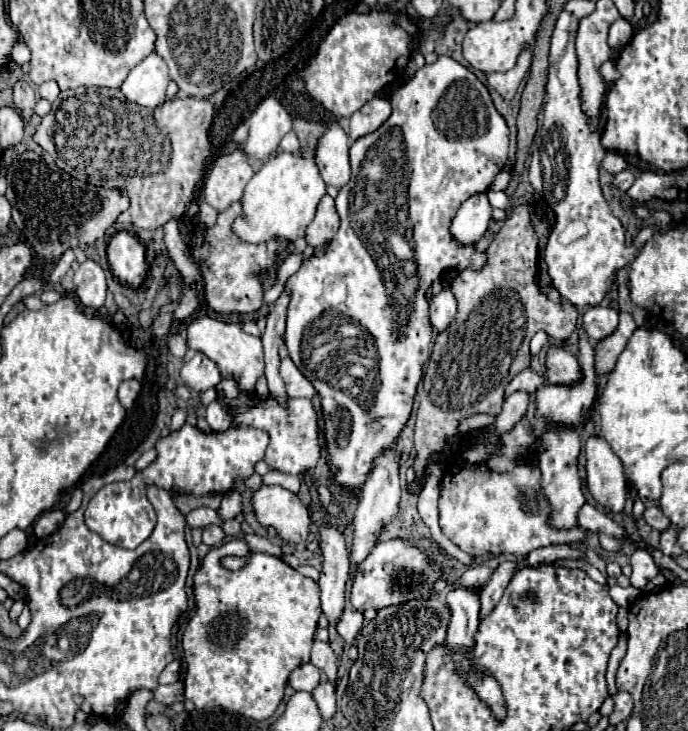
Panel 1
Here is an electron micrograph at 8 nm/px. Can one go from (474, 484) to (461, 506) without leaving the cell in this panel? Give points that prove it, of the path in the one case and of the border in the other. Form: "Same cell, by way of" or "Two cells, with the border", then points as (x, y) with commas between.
Same cell, by way of (461, 494)

